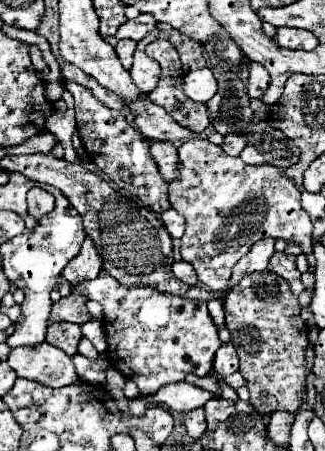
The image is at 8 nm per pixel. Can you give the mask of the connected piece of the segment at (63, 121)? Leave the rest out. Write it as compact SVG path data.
M69 108L67 112L55 112L47 120L47 130L54 134L64 148L64 159L71 163L78 163L79 156L75 153L71 142L71 133L77 129L75 112Z

